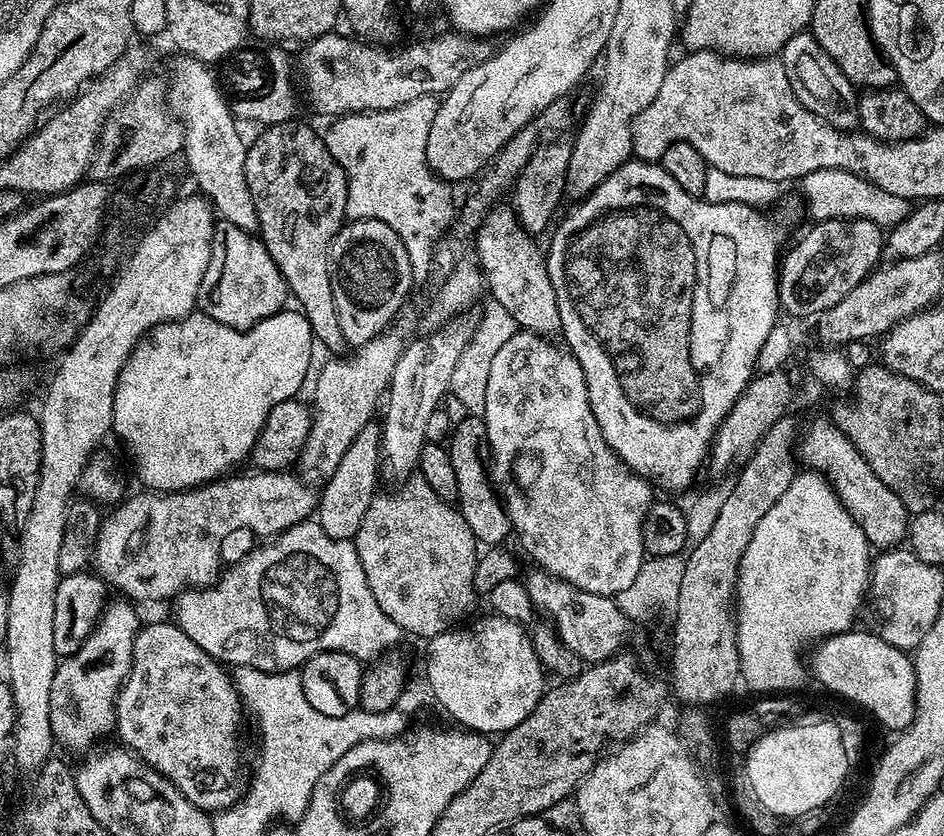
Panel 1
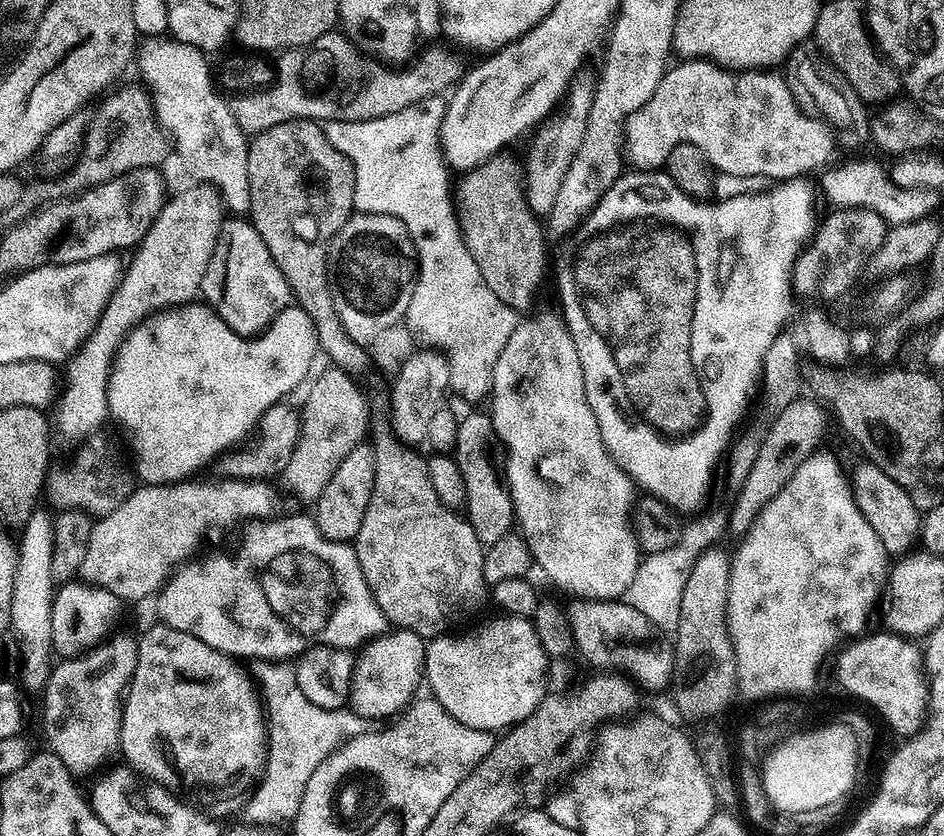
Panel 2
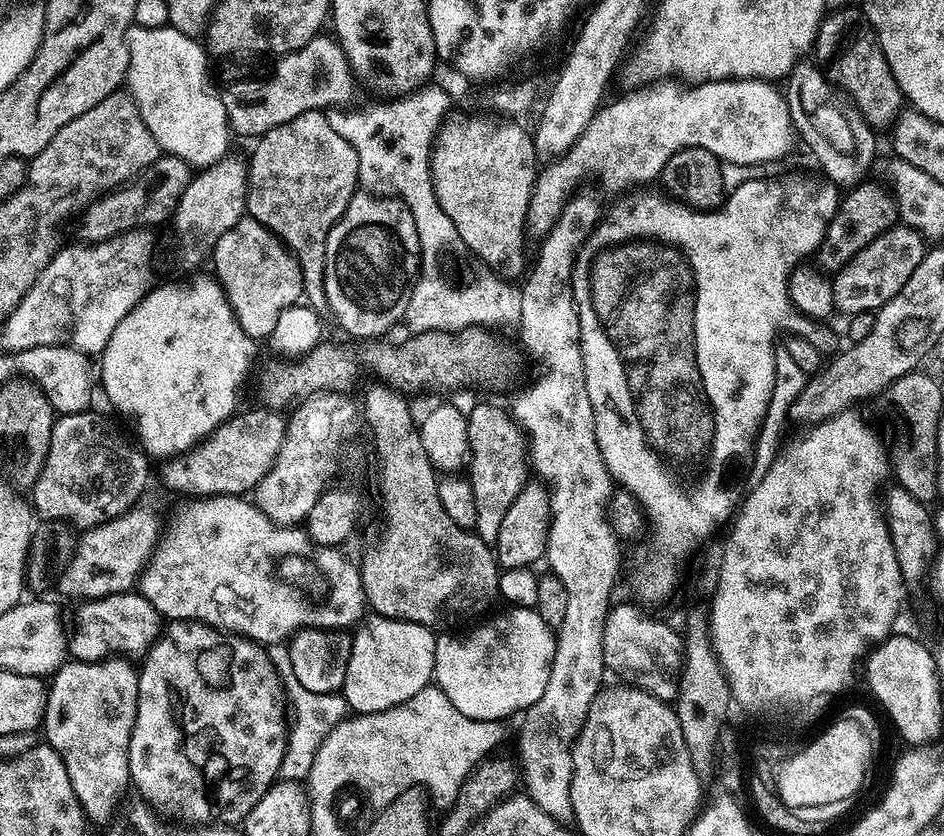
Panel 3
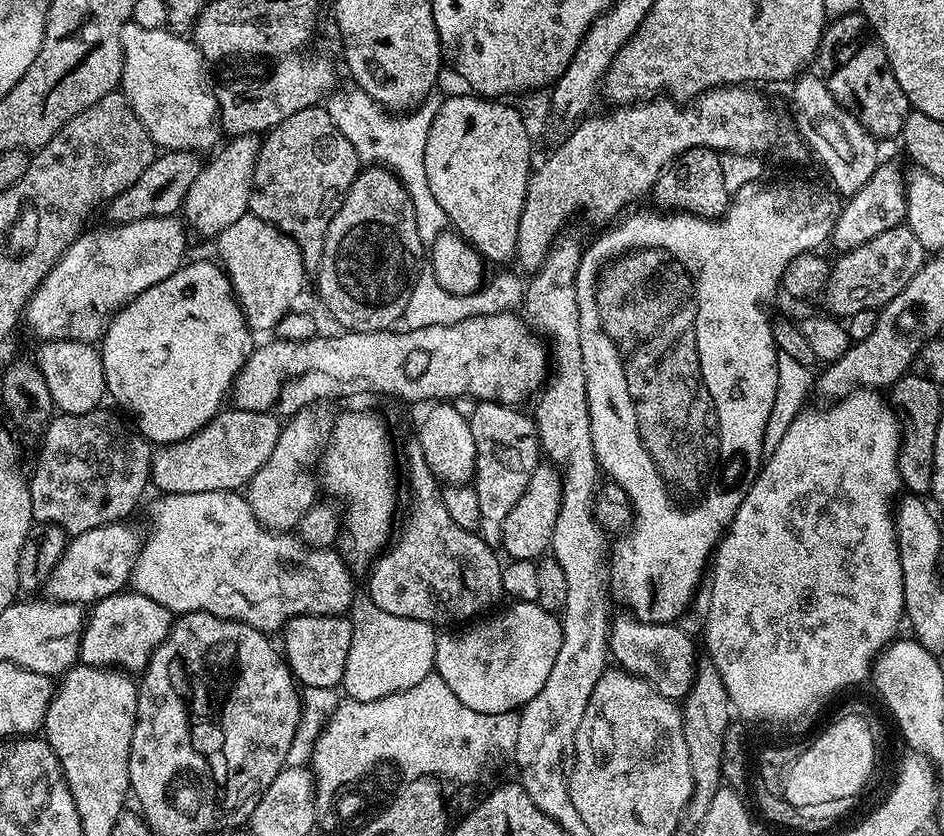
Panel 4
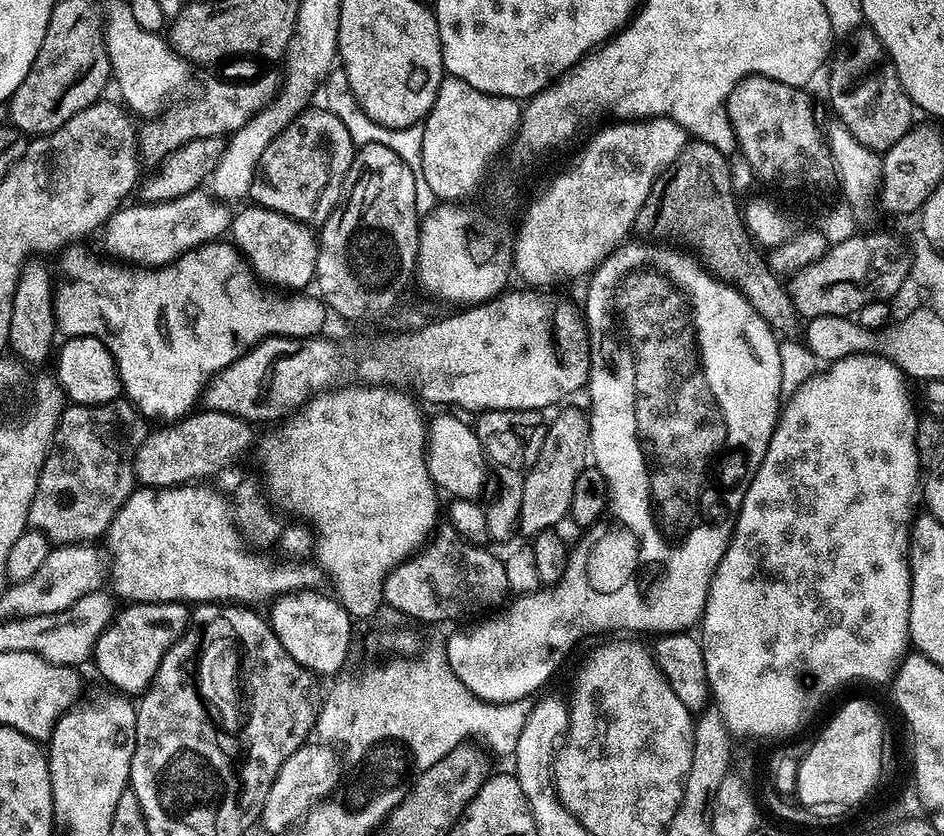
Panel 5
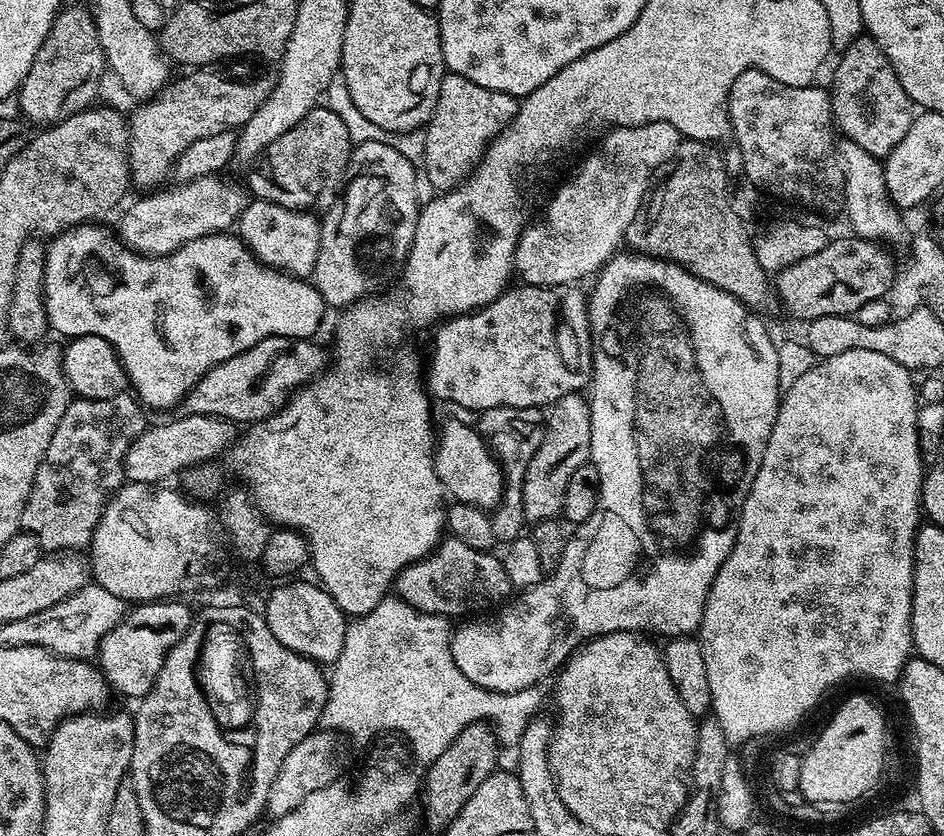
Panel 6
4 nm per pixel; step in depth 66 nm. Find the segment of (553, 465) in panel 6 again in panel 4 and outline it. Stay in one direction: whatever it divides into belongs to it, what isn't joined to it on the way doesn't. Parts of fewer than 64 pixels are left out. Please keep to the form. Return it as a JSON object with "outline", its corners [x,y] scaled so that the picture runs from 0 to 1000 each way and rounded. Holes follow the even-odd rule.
{"outline":[[[573,553],[557,571],[554,585],[553,596],[549,596],[544,610],[536,615],[536,624],[532,624],[530,656],[535,666],[568,672],[584,657],[587,629],[593,618],[597,575],[594,566],[584,554]]]}

